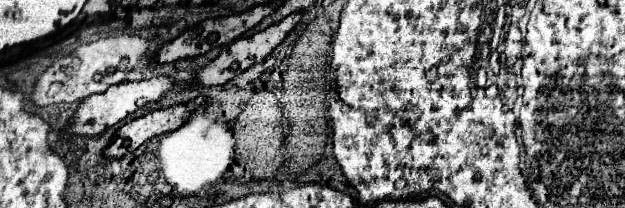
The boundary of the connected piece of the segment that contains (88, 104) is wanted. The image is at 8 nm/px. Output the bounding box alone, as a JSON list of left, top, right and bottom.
[72,75,176,135]

